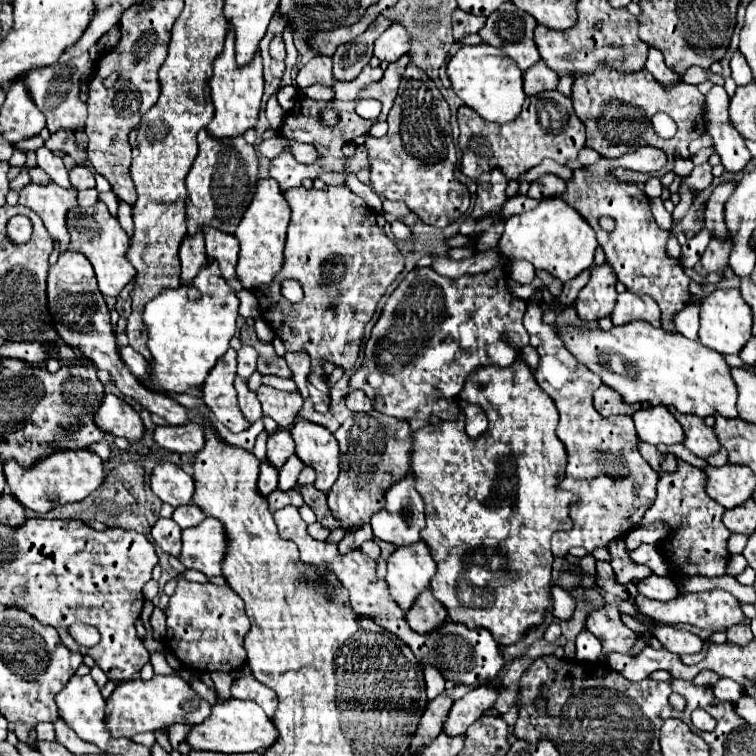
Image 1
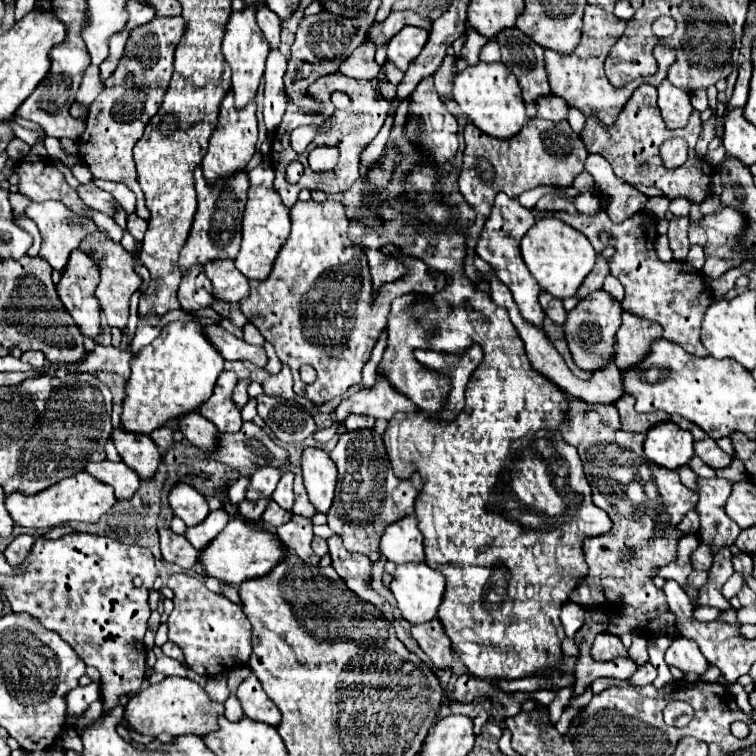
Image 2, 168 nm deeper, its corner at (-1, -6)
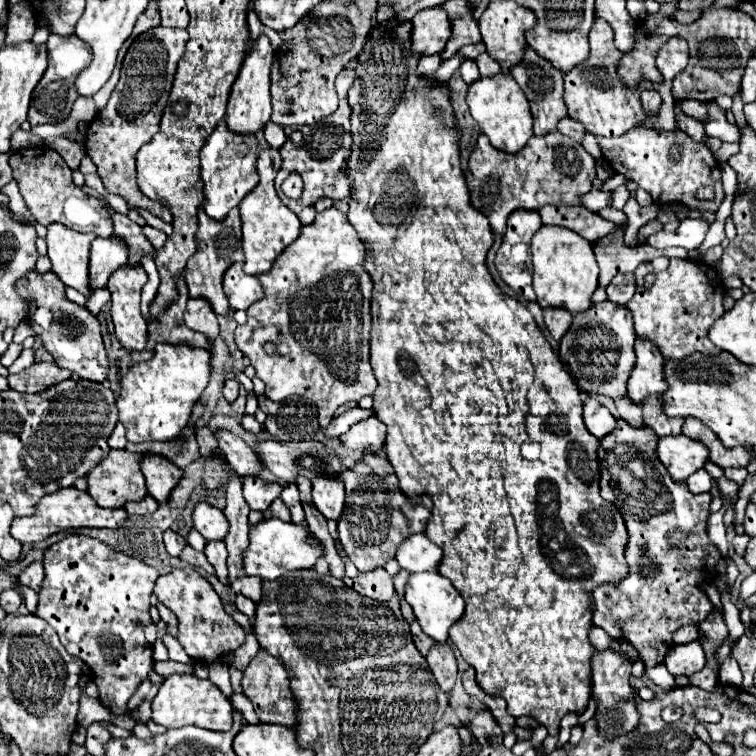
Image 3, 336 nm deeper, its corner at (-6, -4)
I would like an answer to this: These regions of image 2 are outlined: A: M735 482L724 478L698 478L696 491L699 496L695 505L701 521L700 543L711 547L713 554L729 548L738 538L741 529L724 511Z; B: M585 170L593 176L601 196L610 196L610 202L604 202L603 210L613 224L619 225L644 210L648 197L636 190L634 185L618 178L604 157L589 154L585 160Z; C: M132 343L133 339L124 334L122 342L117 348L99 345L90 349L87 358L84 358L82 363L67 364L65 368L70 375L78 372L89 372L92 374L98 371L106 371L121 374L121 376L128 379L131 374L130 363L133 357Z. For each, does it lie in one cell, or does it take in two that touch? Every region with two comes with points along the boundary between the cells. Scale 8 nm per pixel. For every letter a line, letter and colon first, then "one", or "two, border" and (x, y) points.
A: one
B: one
C: one

